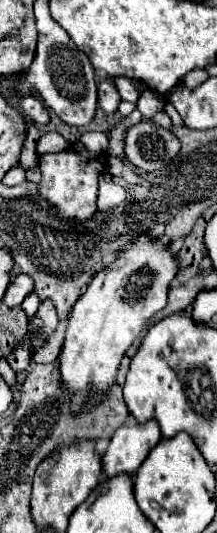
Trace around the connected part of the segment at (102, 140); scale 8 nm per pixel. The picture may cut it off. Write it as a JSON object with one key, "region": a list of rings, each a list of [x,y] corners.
{"region":[[[92,131],[86,132],[77,139],[77,143],[81,143],[89,153],[105,153],[109,147],[109,139],[105,132]]]}

